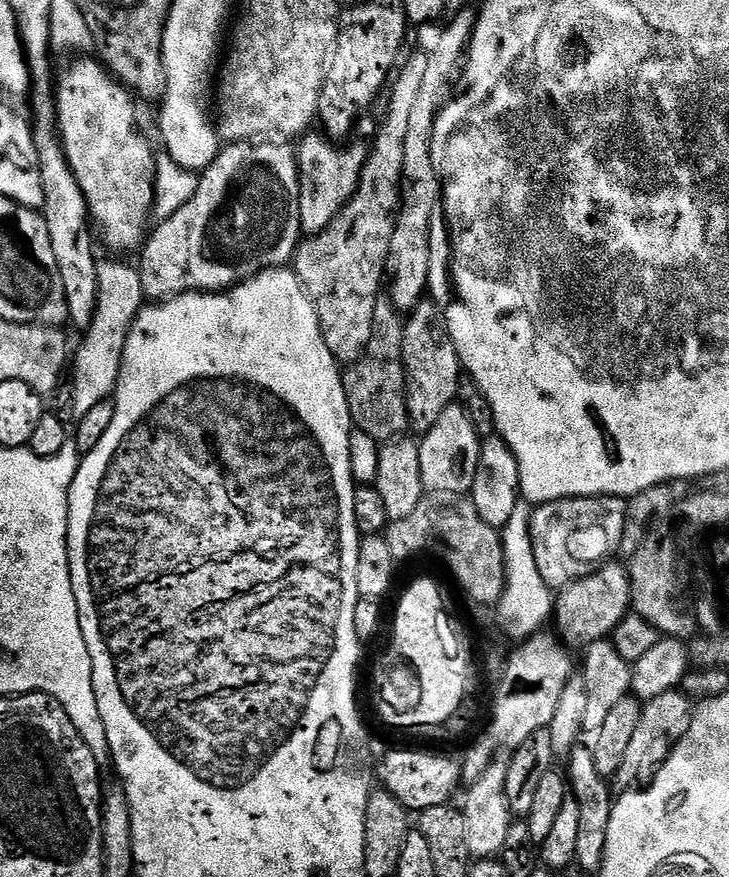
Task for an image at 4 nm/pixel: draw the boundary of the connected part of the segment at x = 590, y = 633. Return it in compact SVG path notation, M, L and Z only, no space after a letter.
M623 563L607 564L592 574L565 585L557 595L554 604L554 622L558 624L564 639L581 646L603 641L629 613L632 591L628 569Z

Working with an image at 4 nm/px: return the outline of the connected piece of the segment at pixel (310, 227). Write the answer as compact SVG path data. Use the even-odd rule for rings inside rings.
M315 130L309 131L299 141L298 163L300 165L300 230L305 237L316 236L350 202L360 184L364 162L368 159L369 145L352 144L349 148L339 148L327 135Z

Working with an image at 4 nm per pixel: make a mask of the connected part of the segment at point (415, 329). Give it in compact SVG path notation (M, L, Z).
M428 302L417 303L416 307L411 309L410 315L407 317L404 326L404 373L406 374L406 382L408 383L408 423L413 429L417 428L417 433L423 434L430 430L430 426L434 426L434 422L438 422L438 418L442 418L442 410L446 410L457 399L456 391L460 388L460 376L462 377L462 365L456 347L452 341L452 335L448 332L448 324L444 321L444 313L435 303Z

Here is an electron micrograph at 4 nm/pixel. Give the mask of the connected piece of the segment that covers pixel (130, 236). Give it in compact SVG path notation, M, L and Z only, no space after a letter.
M92 60L73 66L72 84L59 85L59 137L63 141L69 168L88 200L88 210L94 224L96 220L97 226L104 231L105 238L114 247L139 247L149 227L147 216L150 214L152 216L154 212L156 171L154 156L152 160L147 138L142 133L136 132L136 108L132 105L131 96L133 93L117 82L112 73L101 63Z

